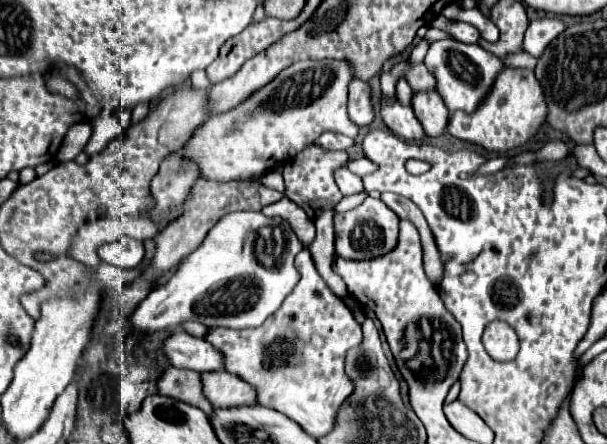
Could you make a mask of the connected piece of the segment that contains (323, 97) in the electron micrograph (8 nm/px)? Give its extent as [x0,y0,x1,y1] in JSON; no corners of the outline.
[185,60,359,180]

